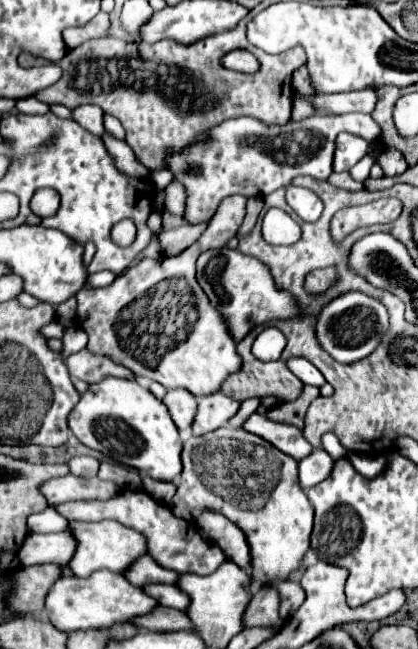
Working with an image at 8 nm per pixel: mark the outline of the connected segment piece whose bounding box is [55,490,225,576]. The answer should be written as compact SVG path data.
M123 490L121 494L117 494L111 500L93 500L93 502L65 502L55 506L59 510L59 514L63 514L69 522L101 522L101 520L117 520L119 524L133 528L141 534L147 536L147 546L149 546L149 554L153 558L157 558L157 534L161 534L161 566L175 570L177 574L199 574L199 576L207 576L211 572L215 572L221 562L225 560L223 550L217 544L209 544L197 530L197 526L185 518L177 518L173 514L173 510L169 506L161 506L161 502L153 500L149 494L145 494L143 490Z

